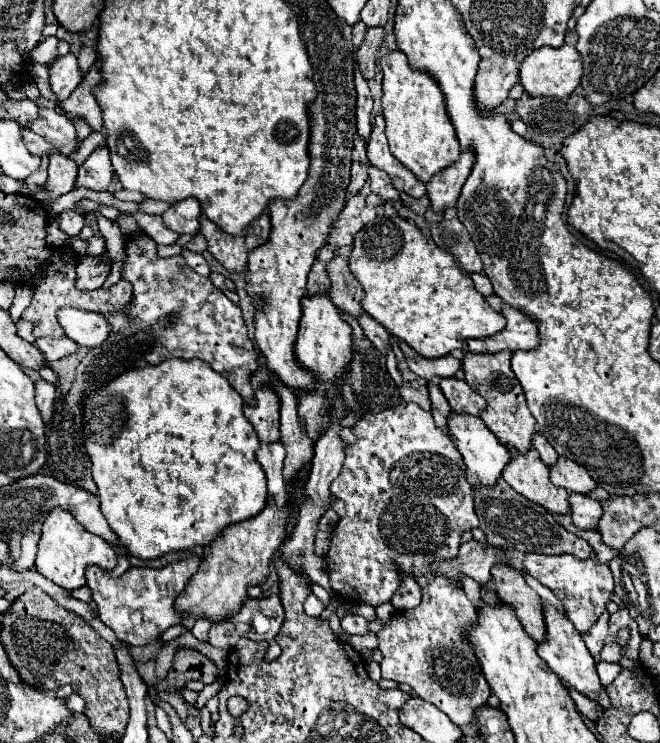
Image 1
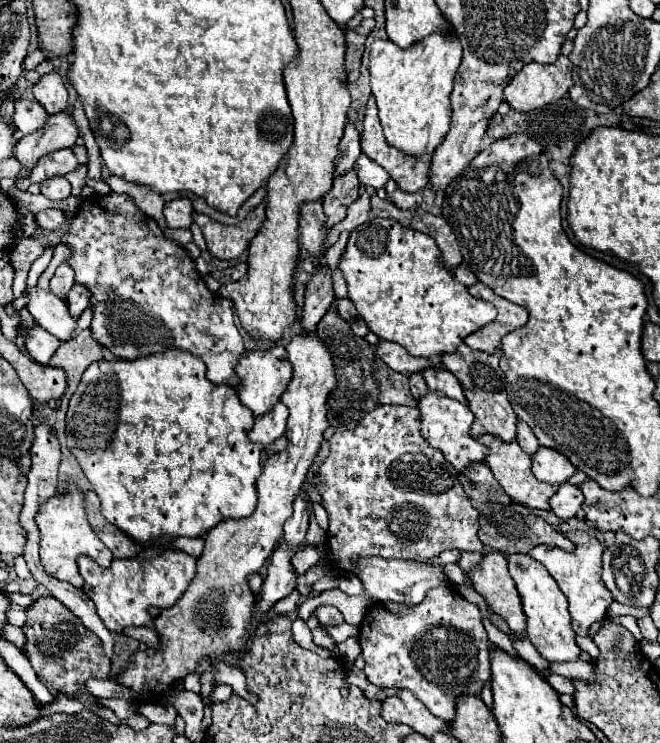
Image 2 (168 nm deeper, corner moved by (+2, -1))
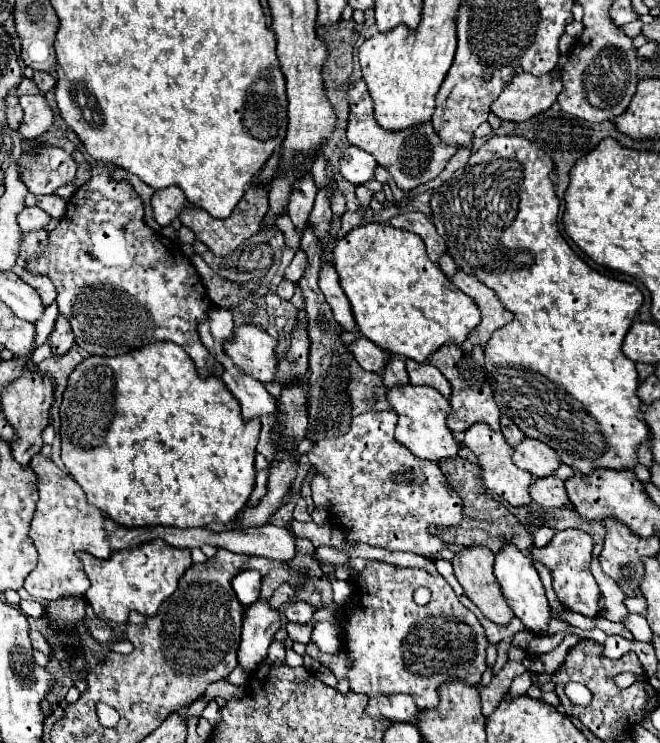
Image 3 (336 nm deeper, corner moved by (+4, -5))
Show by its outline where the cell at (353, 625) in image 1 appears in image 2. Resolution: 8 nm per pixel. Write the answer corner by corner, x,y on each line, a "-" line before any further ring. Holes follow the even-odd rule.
326,604
318,606
314,610
314,616
318,618
320,624
342,624
344,622
344,616
340,614
340,610
334,606
326,606

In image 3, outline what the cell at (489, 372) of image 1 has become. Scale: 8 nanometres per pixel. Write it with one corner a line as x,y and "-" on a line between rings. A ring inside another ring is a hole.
450,342
450,344
444,344
440,350
436,350
428,358
428,362
432,366
436,366
452,384
452,396
450,396
452,414
448,418
448,428
452,432
466,432
476,422
484,422
492,430
500,430
500,408
494,402
488,372
484,368
484,350
482,348
474,348
472,354
466,354
460,346

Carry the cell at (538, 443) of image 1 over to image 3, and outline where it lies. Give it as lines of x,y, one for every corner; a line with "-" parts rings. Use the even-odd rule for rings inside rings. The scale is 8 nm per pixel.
502,416
502,432
504,432
506,442
508,442
512,448
518,446
518,444
524,440
522,430
518,430
518,426
516,426
508,416

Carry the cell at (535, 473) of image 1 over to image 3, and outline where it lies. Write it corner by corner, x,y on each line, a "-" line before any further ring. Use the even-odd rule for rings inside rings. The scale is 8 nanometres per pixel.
476,424
470,426
464,438
464,444
476,454
478,458
478,466
482,468
482,480
484,486
500,496
504,502
512,504
512,506
528,506
532,502
530,498
530,486
534,482
532,474
520,470
516,464
512,464
512,446
508,446
508,442
504,442
504,436
500,432
494,432
492,428
488,428
486,424

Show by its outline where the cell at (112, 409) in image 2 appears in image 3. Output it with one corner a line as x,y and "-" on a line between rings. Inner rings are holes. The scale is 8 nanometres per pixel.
160,342
150,344
140,350
134,350
134,354
124,356
90,356
82,364
76,366
76,370
68,378
68,388
64,392
64,400
60,406
60,436
62,436
62,462
68,468
70,476
82,486
86,492
86,498
90,504
100,508
106,516
110,516
116,524
128,526
128,528
142,528
142,526
174,526
174,528
198,528
208,526
210,522
232,522
242,508
246,506
254,482
256,482
256,468
254,468
254,456
256,456
256,444
260,434
260,420
254,418
250,422
244,422
240,402
232,396
230,390
226,390
224,382
220,378
210,376
206,380
200,378
192,358
184,352
184,348
172,344
172,342

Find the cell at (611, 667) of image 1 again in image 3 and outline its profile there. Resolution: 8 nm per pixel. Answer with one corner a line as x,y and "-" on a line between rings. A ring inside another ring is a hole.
526,670
524,674
520,674
520,676
516,676
516,678
514,678
514,682
512,682
512,686
510,686
508,694
510,694
510,696
526,694
526,690
532,686
532,680
534,680
534,672

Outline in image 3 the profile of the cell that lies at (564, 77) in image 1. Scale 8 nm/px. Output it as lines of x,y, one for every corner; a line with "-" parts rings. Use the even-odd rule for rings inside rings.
522,72
516,74
512,82
502,90
498,100
492,104
492,112
502,120
524,122
548,110
562,90
562,80
556,78
552,72
540,78

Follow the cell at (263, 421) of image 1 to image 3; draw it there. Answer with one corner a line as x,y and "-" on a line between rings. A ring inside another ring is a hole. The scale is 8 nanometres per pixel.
244,324
234,330
234,340
224,346
232,362
248,376
272,382
276,378
276,340
254,324

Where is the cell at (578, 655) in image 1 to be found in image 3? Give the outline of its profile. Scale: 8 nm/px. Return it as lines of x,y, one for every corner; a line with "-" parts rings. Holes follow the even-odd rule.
504,546
498,554
496,554
496,560
494,560
494,574
502,586
502,594
508,602
508,606
512,608
512,612
516,614
516,618
522,620
524,626
528,626
528,630
534,634
534,636
544,636
542,632
548,630
548,622
552,620
552,614
550,614
550,604
548,604
548,598
546,598
546,590
542,586
542,580
532,564
532,560
522,554
518,548
514,546

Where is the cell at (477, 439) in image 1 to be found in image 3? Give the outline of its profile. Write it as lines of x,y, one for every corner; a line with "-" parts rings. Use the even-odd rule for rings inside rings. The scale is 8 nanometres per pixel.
410,384
390,388
386,396
388,402
394,406
394,410
398,412
396,440
402,442
406,448
410,448
418,458
440,462
446,458
456,458
460,454
460,444
446,426
446,418
450,416
452,410
446,396
428,386
410,386

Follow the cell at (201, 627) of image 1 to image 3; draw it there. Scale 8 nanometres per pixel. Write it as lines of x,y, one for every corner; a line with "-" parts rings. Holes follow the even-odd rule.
210,701
203,710
201,717
208,720
208,722
214,727
220,721
220,707
215,701

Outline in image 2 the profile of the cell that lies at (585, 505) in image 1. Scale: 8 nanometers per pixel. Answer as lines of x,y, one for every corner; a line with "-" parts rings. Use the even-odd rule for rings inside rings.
564,482
556,488
556,494
548,502
550,502
550,510
558,518
568,520
568,518
578,516
578,512
582,510
580,506
582,506
584,498
582,498
582,492
580,492
578,486
572,486
572,484

